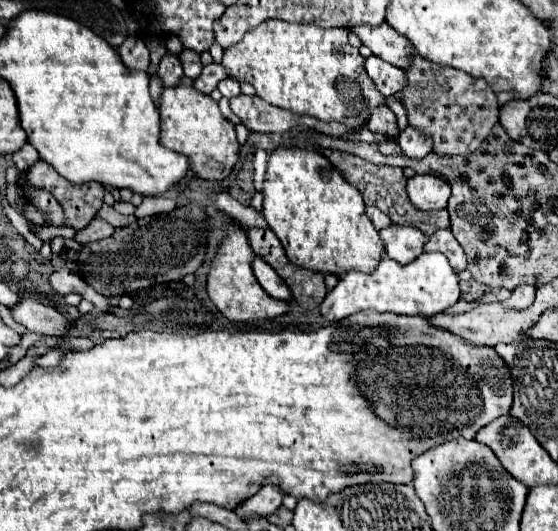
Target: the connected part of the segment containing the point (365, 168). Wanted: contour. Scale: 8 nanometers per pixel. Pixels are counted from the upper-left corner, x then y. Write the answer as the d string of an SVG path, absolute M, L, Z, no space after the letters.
M312 145L312 149L322 153L342 173L342 177L362 193L366 205L372 205L372 207L378 207L380 211L384 211L392 219L392 223L416 227L422 233L426 233L428 237L434 231L438 231L438 229L448 229L450 227L450 217L448 217L446 209L440 209L440 211L420 211L420 209L416 209L410 203L410 199L406 195L406 177L404 177L400 167L376 165L376 163L364 161L364 159L360 159L356 155L350 155L350 153L338 151L338 149L324 149L324 147L318 147L318 145Z

